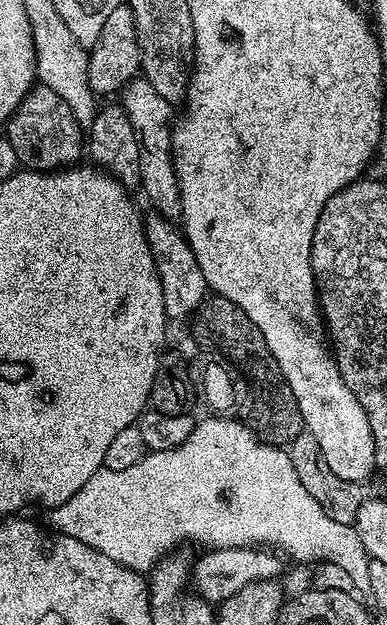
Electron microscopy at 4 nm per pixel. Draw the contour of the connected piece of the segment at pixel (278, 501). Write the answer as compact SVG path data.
M199 418L195 422L188 441L176 445L176 449L172 449L171 451L151 451L140 461L136 461L136 465L132 465L132 469L120 469L119 471L107 471L103 469L97 471L92 477L88 477L88 481L75 495L68 497L68 501L64 501L59 507L55 507L49 512L50 519L54 522L52 524L53 530L59 535L67 535L68 537L74 537L76 541L84 541L84 545L88 545L92 549L104 553L104 557L116 561L120 566L126 567L129 571L137 571L139 573L153 571L159 559L164 555L171 554L175 549L181 548L178 547L181 543L207 543L205 546L210 549L273 545L279 552L287 551L292 558L296 559L294 561L302 565L335 563L352 577L352 581L357 584L357 590L359 592L369 592L368 565L371 558L364 549L364 541L360 541L358 530L349 523L332 521L332 517L328 517L328 513L324 513L324 509L318 504L316 497L312 497L312 493L308 493L308 489L304 489L304 485L300 485L300 477L296 477L296 469L292 469L289 450L274 447L271 443L263 443L254 434L253 430L246 429L246 431L241 431L236 424L229 423L226 420L229 418L210 418L214 419Z

